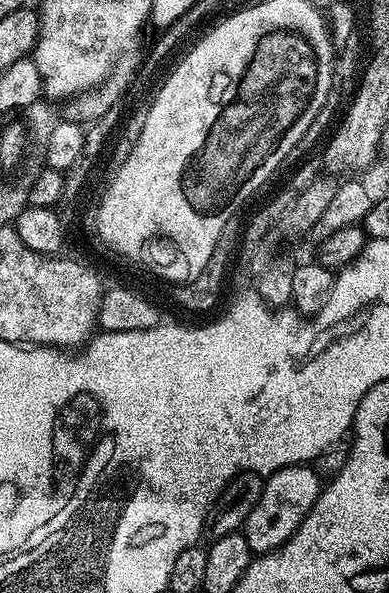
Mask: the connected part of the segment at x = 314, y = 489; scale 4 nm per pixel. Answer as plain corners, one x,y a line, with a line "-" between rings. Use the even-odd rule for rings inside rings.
313,465
285,466
269,475
262,483
256,508
248,512
248,520
244,527
250,551
255,555
267,554
269,550
284,545
296,532
296,528
300,528
304,516
308,516
312,504
316,504
319,493
320,479

